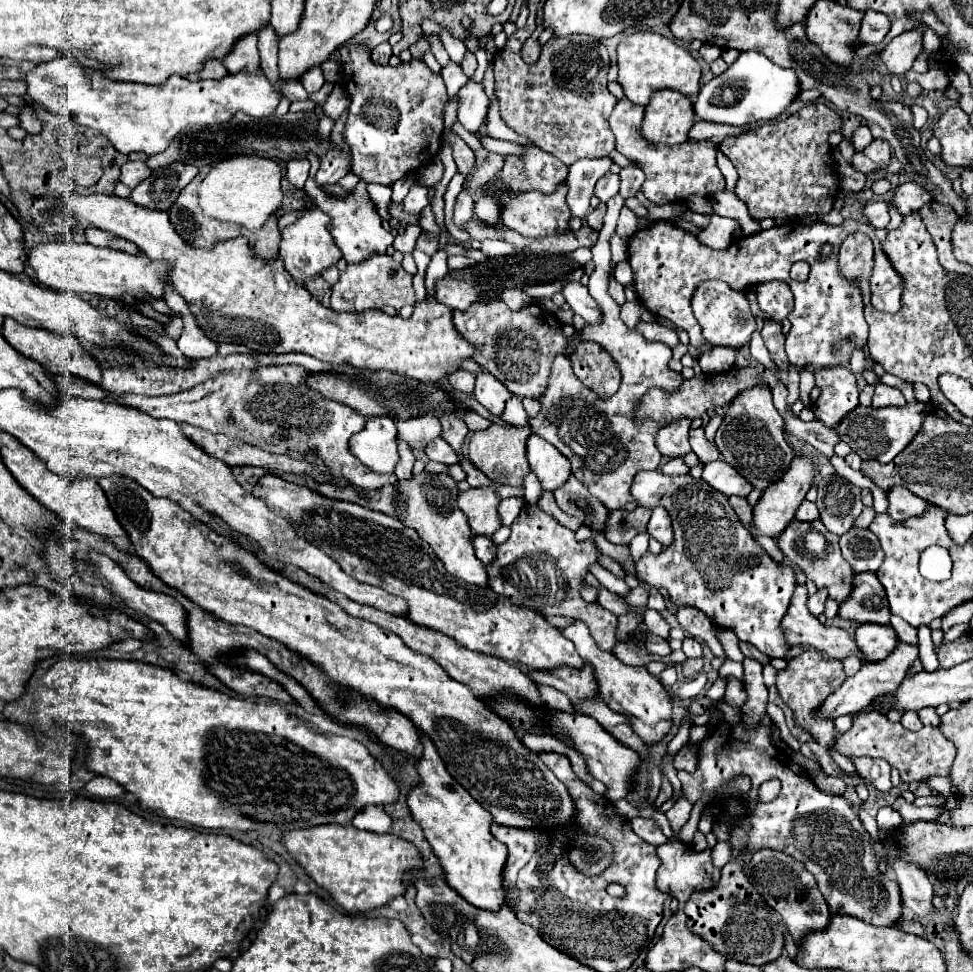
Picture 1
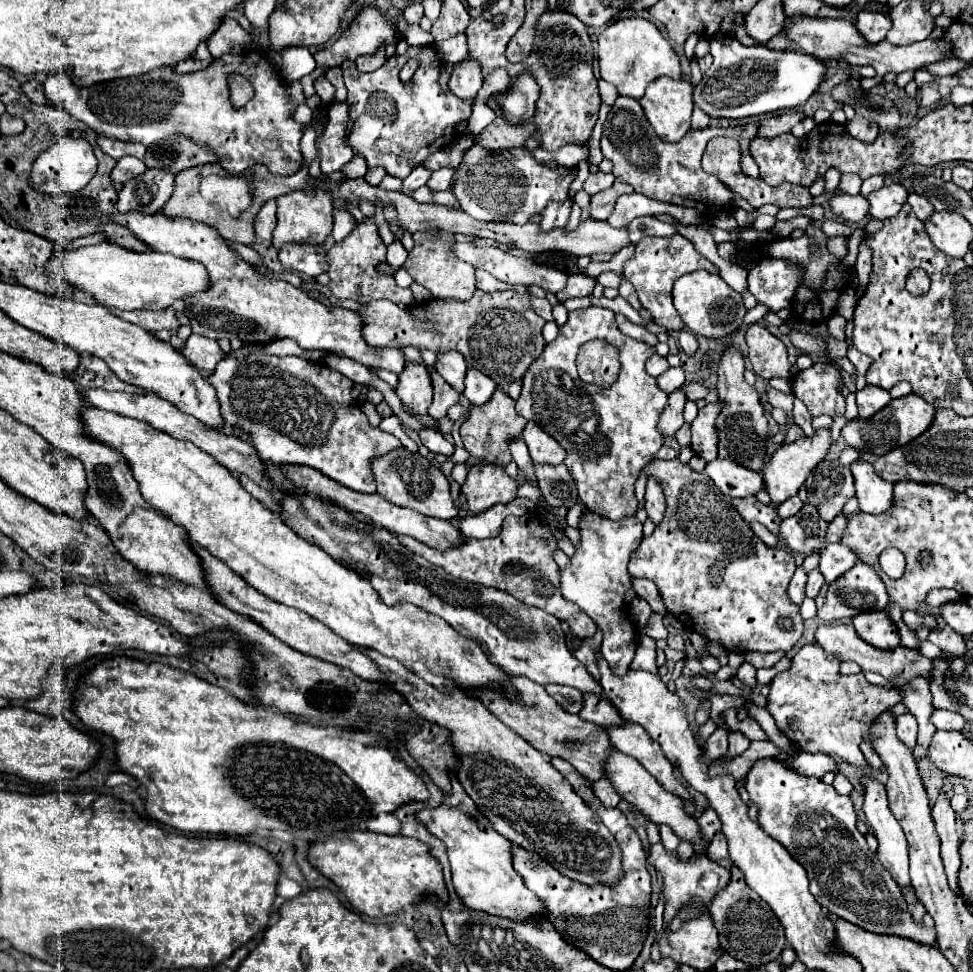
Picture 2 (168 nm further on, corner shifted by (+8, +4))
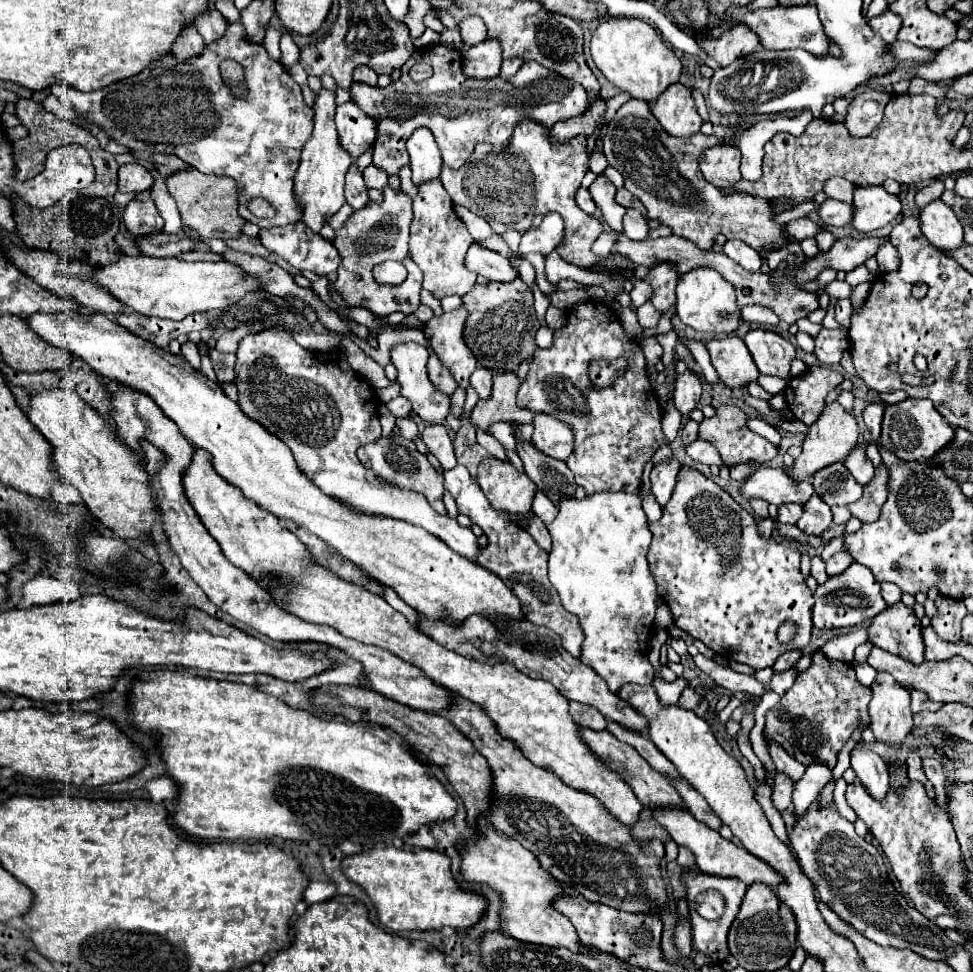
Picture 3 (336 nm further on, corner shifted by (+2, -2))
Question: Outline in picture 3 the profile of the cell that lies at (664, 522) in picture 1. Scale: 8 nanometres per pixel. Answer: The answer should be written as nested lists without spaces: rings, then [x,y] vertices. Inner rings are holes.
[[[671,457],[667,461],[657,463],[651,471],[651,491],[657,497],[661,507],[665,507],[665,503],[671,499],[671,493],[675,487],[675,477],[677,477],[679,469],[681,469],[679,461],[675,457]]]

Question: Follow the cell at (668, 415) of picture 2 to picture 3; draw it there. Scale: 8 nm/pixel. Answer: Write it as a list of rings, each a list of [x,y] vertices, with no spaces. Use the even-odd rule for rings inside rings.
[[[687,369],[683,375],[677,377],[677,383],[675,383],[675,395],[673,395],[673,401],[675,401],[675,407],[685,415],[689,411],[693,411],[701,399],[701,379],[695,371]]]

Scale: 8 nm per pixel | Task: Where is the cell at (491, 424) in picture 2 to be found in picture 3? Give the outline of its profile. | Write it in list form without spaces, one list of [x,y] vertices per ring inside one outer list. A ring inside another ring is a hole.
[[[495,373],[493,375],[493,391],[489,399],[479,399],[471,411],[471,423],[477,429],[487,429],[499,421],[515,421],[515,423],[533,423],[533,413],[525,407],[517,407],[517,391],[519,391],[517,373]]]

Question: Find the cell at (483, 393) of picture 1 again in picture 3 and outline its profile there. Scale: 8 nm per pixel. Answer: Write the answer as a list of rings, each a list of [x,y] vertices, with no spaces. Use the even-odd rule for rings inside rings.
[[[477,367],[475,373],[471,375],[471,385],[475,387],[475,391],[479,393],[481,399],[489,399],[489,395],[491,395],[491,371],[487,371],[485,367]]]

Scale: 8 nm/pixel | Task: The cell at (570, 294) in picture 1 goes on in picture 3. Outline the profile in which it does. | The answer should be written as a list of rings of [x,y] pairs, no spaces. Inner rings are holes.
[[[473,243],[465,255],[465,265],[477,273],[483,275],[489,281],[513,281],[517,277],[517,271],[509,265],[505,257],[501,257],[495,251],[489,251],[477,243]]]

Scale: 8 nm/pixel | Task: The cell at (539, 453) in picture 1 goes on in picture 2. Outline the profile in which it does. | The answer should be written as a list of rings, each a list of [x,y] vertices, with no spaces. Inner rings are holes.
[[[533,421],[527,423],[527,427],[521,433],[521,439],[527,443],[529,455],[535,463],[541,465],[557,465],[565,459],[565,449],[547,433],[543,433]]]

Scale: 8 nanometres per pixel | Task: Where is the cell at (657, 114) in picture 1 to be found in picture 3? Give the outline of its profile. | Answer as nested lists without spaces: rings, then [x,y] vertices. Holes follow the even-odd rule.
[[[673,83],[671,87],[667,87],[651,105],[651,113],[673,137],[695,135],[699,133],[699,127],[703,123],[697,113],[691,89],[681,83]]]

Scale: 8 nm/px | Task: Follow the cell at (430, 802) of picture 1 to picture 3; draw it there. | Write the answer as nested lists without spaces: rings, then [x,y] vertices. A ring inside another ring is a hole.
[[[479,819],[477,843],[461,845],[461,873],[467,881],[487,883],[503,895],[503,931],[519,941],[567,947],[569,951],[581,951],[581,941],[571,921],[553,909],[553,901],[559,899],[565,889],[551,877],[551,873],[539,867],[539,861],[531,851],[519,845],[515,839],[503,835],[487,819]]]

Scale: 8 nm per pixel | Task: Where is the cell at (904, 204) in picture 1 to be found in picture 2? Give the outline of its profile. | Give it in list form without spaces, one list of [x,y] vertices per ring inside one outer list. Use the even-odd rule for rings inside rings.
[[[893,183],[893,185],[885,185],[877,191],[873,191],[871,195],[867,195],[871,209],[869,215],[875,219],[889,219],[895,217],[901,207],[905,205],[909,197],[909,191],[901,185],[901,183]]]

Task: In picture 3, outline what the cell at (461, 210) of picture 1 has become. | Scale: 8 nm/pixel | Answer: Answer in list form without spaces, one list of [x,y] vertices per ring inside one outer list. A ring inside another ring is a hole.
[[[505,59],[503,65],[501,65],[501,73],[499,73],[499,77],[501,77],[501,79],[511,79],[523,63],[525,63],[523,59]]]

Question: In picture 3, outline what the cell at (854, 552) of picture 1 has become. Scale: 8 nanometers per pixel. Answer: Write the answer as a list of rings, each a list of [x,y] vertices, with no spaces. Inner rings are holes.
[[[835,553],[829,561],[827,561],[827,575],[839,575],[843,573],[849,565],[851,565],[851,555],[847,553]]]

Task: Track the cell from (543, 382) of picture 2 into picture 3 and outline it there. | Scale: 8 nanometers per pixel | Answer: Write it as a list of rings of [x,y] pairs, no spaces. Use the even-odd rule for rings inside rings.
[[[597,301],[577,303],[573,309],[567,311],[567,323],[555,331],[553,345],[549,349],[535,351],[525,383],[519,389],[517,403],[519,407],[531,409],[533,413],[549,413],[571,425],[575,433],[575,451],[573,451],[573,457],[567,459],[567,467],[573,471],[575,483],[587,489],[589,495],[597,491],[639,493],[641,473],[643,473],[645,463],[653,457],[653,453],[661,445],[665,445],[665,435],[661,431],[661,407],[651,387],[651,381],[647,379],[645,355],[641,347],[631,337],[625,335],[621,323],[617,321],[613,311],[605,303],[597,303]],[[619,357],[627,361],[625,373],[617,377],[615,383],[611,383],[609,387],[593,385],[589,379],[589,371],[587,371],[589,363],[595,359],[613,361]],[[571,383],[583,395],[571,395]]]

